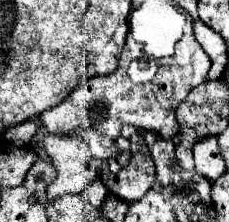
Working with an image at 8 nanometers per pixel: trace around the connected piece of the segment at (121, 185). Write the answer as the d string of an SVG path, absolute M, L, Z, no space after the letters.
M134 134L130 142L132 142L132 160L128 162L128 166L124 166L118 174L102 170L100 176L104 186L128 204L140 200L156 180L154 160L146 148L142 134Z

